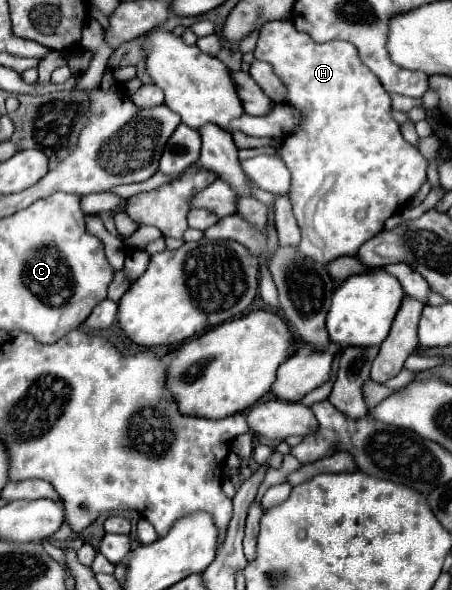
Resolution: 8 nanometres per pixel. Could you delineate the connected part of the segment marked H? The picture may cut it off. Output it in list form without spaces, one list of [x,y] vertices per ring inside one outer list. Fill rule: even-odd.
[[[269,21],[261,27],[261,35],[259,35],[259,41],[257,41],[257,47],[255,47],[255,59],[261,59],[261,61],[267,61],[267,63],[273,65],[275,73],[283,79],[283,83],[289,89],[287,103],[297,107],[303,113],[301,127],[297,127],[297,131],[293,131],[293,135],[287,135],[285,141],[283,141],[283,147],[281,147],[281,159],[287,165],[287,169],[291,171],[291,177],[293,177],[293,181],[291,181],[291,203],[293,203],[295,219],[301,227],[301,243],[295,247],[297,253],[303,255],[303,257],[309,257],[317,263],[329,263],[329,261],[333,261],[337,257],[343,257],[343,255],[355,255],[359,251],[361,243],[365,243],[367,239],[377,235],[383,229],[383,223],[393,213],[397,213],[415,193],[419,193],[421,185],[427,181],[427,159],[419,153],[417,147],[409,145],[403,139],[403,135],[399,131],[399,125],[395,123],[395,119],[391,115],[391,95],[385,91],[385,87],[377,79],[377,75],[373,75],[373,71],[369,71],[369,67],[365,67],[365,63],[359,57],[359,51],[349,41],[315,43],[309,35],[305,35],[301,31],[295,31],[291,21]]]

